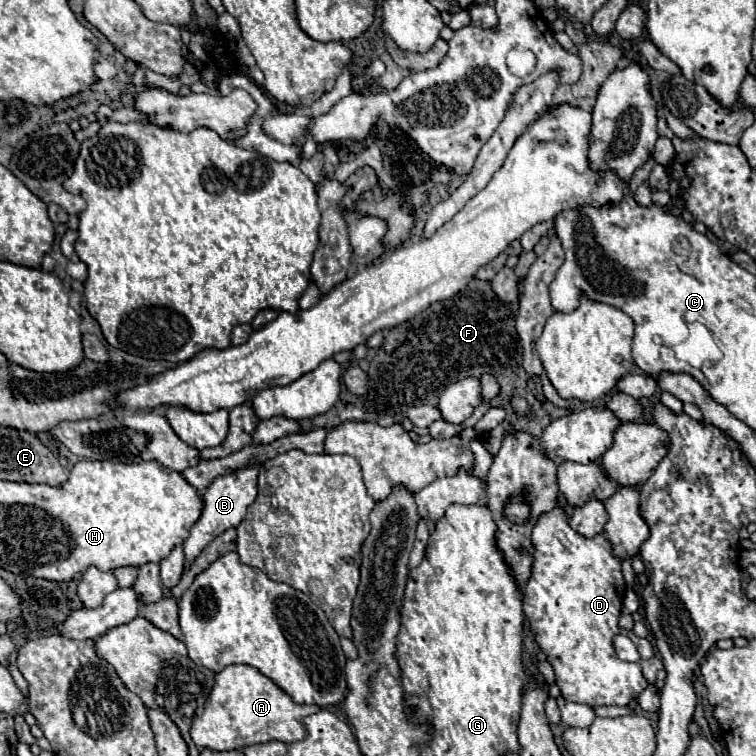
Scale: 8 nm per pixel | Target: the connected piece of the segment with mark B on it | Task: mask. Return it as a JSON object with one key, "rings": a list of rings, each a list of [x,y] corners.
{"rings":[[[246,467],[246,469],[238,469],[232,471],[228,475],[222,475],[218,479],[214,479],[214,483],[206,489],[206,493],[202,495],[204,507],[202,507],[202,515],[200,519],[194,523],[190,537],[184,541],[184,555],[186,555],[186,563],[184,567],[190,569],[190,565],[196,561],[196,557],[202,553],[202,549],[218,535],[222,535],[226,529],[236,527],[244,517],[246,517],[246,509],[250,503],[254,503],[256,499],[256,479],[258,479],[258,467]]]}

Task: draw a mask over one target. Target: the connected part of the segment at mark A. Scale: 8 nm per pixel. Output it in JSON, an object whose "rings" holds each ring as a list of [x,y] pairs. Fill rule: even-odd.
{"rings":[[[230,665],[224,671],[216,673],[212,693],[206,703],[196,711],[190,735],[198,749],[208,747],[214,751],[232,751],[254,743],[268,743],[274,739],[282,743],[294,743],[308,735],[304,727],[304,717],[318,711],[318,705],[294,703],[286,691],[282,691],[256,667]]]}

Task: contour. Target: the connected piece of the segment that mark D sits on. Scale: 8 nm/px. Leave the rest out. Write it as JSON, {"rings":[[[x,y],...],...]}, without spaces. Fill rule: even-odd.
{"rings":[[[554,507],[552,511],[542,513],[530,537],[534,545],[534,563],[532,563],[532,575],[528,579],[528,585],[524,587],[524,615],[534,631],[536,643],[546,653],[556,673],[556,685],[560,687],[562,697],[574,703],[590,705],[590,707],[628,705],[632,699],[640,695],[640,691],[646,689],[648,681],[644,679],[642,667],[638,663],[626,663],[616,657],[612,647],[612,637],[618,633],[624,633],[626,637],[630,637],[636,643],[642,659],[650,659],[654,651],[648,639],[636,637],[632,631],[618,627],[622,597],[626,591],[626,581],[620,569],[622,559],[612,553],[612,543],[606,539],[606,535],[600,533],[596,537],[584,537],[576,533],[570,527],[568,515],[562,507]]]}

